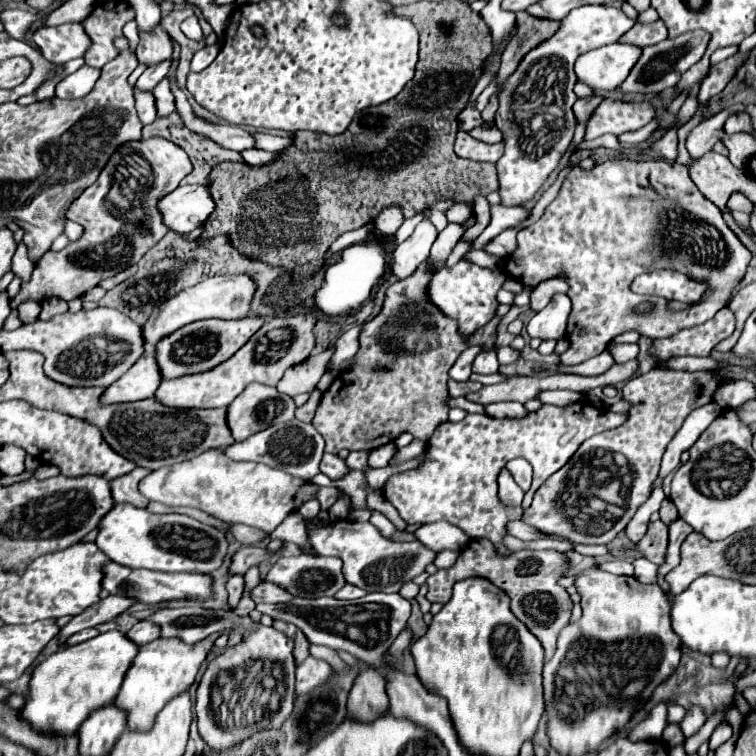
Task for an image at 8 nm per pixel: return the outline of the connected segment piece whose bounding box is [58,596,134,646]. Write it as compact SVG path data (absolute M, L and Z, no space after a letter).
M108 596L104 600L100 600L98 604L94 604L92 608L88 608L88 612L82 612L78 616L74 616L62 630L60 630L60 640L58 644L64 646L66 640L90 626L98 626L98 622L108 622L112 618L116 618L118 614L122 614L126 608L130 608L134 604L134 600L122 598L122 596Z

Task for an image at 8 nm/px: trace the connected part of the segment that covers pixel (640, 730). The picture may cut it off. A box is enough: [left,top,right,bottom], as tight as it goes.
[630,702,666,742]

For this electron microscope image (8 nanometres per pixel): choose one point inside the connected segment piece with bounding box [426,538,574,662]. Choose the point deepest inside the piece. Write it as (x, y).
(530, 577)

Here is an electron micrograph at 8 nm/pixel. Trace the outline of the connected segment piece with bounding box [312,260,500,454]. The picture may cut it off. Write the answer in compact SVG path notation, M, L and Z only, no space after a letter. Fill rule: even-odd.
M428 260L422 262L412 276L392 284L386 290L386 298L384 298L380 314L376 314L370 322L366 322L362 326L360 350L354 356L352 368L348 368L336 376L332 386L324 392L320 406L316 410L316 416L312 420L312 426L326 440L326 452L338 454L342 448L372 450L372 448L392 442L402 432L410 432L414 438L428 442L428 438L432 436L436 426L448 420L448 406L444 404L448 398L448 392L446 392L448 368L452 368L452 364L456 362L460 352L468 346L484 344L486 350L494 346L496 326L500 322L498 316L496 316L496 320L492 320L492 324L486 324L484 328L480 328L480 332L476 332L476 336L472 336L472 340L464 342L458 336L456 320L444 316L444 312L440 308L436 308L434 304L428 304L428 302L422 304L422 292L428 292L428 284L430 284L432 276L434 276L434 268L430 266L430 262ZM390 310L398 310L396 318L390 318Z

